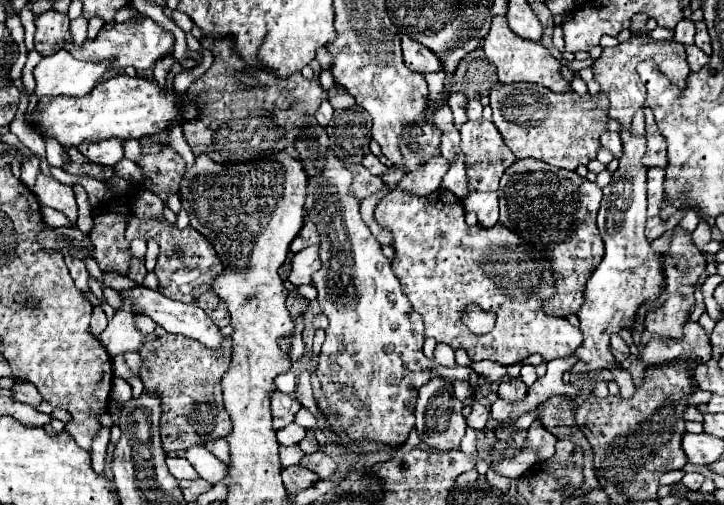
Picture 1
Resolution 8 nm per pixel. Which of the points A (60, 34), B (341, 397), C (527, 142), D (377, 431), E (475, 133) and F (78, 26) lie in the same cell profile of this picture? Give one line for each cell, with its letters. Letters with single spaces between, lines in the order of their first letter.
A
B D
C
E
F

